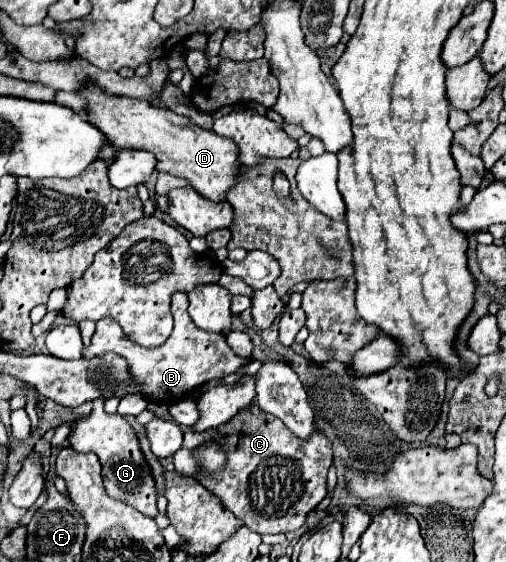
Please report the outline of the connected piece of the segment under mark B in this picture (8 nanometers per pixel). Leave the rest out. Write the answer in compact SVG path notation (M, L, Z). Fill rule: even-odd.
M174 293L172 295L172 315L174 315L174 331L168 337L168 341L156 349L140 347L138 343L126 339L122 327L106 317L96 323L96 333L92 337L92 343L88 349L84 349L84 357L92 359L102 353L116 353L128 361L128 371L132 379L136 381L136 387L144 397L156 403L174 405L180 399L186 399L196 387L216 379L226 377L234 373L244 359L234 355L234 351L228 347L222 333L208 333L194 325L194 321L188 315L188 295L186 293Z

